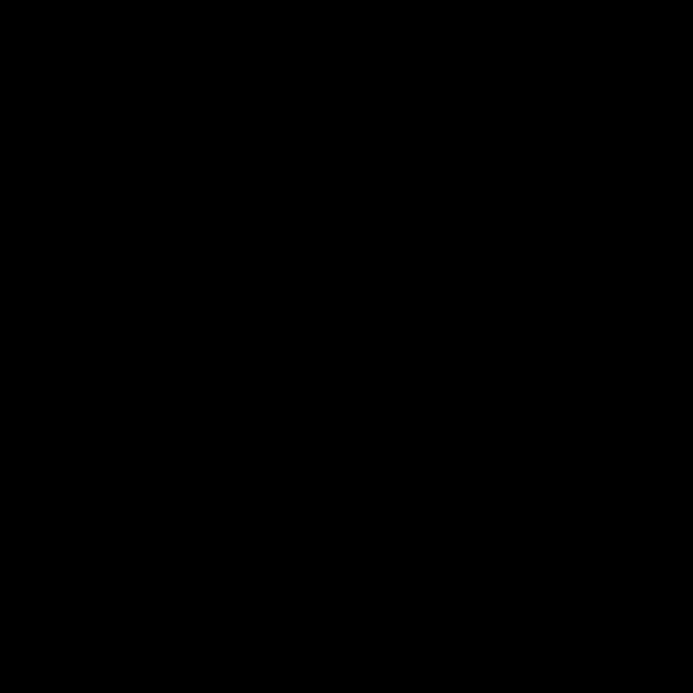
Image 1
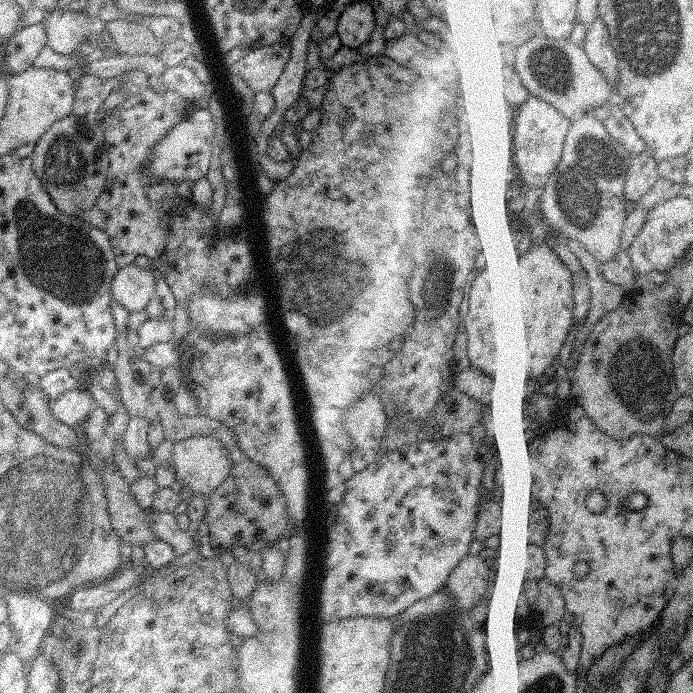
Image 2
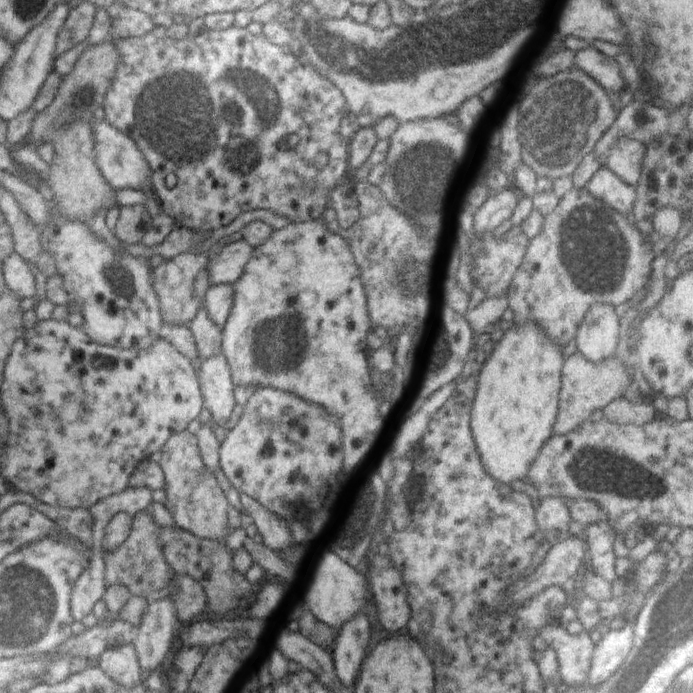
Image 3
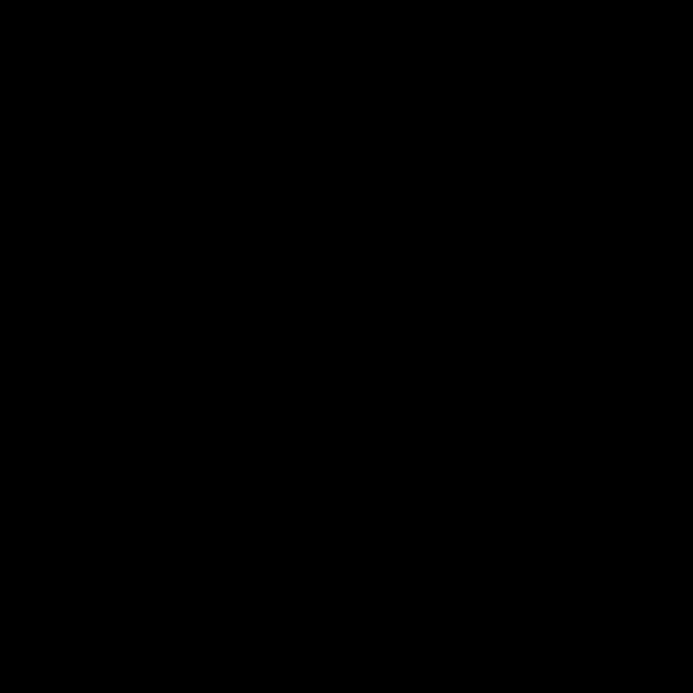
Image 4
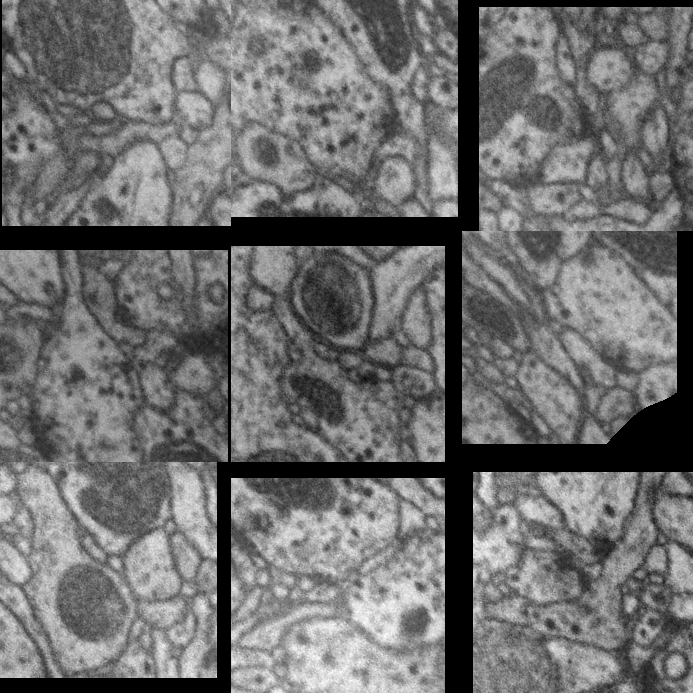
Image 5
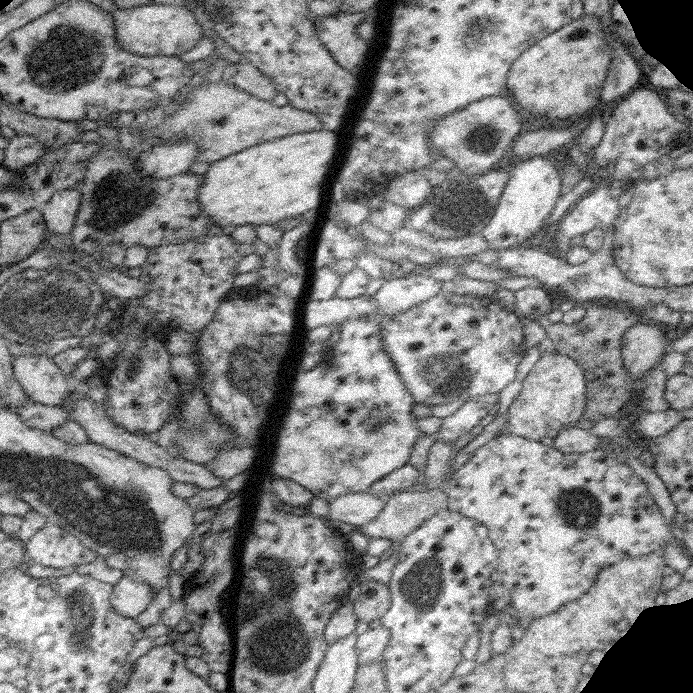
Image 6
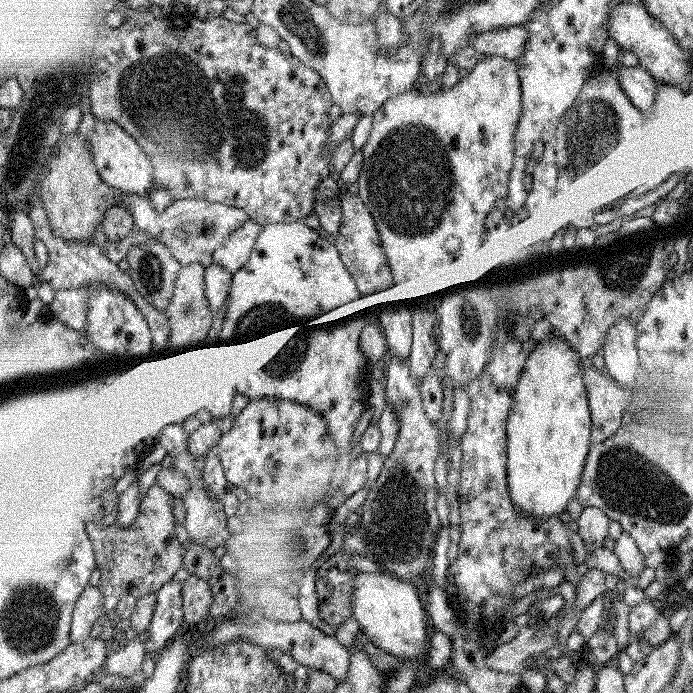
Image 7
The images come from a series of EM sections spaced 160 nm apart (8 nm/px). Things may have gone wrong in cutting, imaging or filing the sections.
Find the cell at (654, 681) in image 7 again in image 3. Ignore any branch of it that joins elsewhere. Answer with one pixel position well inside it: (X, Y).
(613, 649)

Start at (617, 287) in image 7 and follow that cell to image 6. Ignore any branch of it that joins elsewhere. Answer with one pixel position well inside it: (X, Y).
(119, 205)

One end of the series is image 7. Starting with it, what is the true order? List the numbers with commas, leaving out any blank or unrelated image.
7, 3, 6, 5, 2

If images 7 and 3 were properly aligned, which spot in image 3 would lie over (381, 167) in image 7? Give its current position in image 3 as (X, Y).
(408, 168)

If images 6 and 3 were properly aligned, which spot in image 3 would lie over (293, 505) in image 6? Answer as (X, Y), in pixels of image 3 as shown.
(250, 226)

